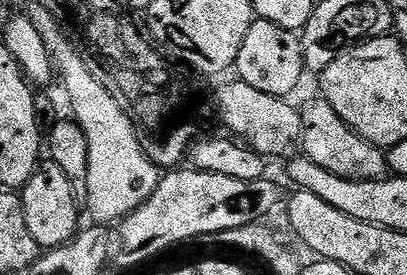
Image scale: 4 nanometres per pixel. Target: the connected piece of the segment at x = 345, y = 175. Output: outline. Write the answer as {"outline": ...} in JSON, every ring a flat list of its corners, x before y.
{"outline":[[317,95,314,101,300,106,301,140,304,156,311,159,319,167,331,171,331,175,339,175,343,179,352,181,383,181,389,173,389,164,385,162,386,150,378,149,367,139,360,137,339,115,335,115,335,107,327,103,325,98]]}

